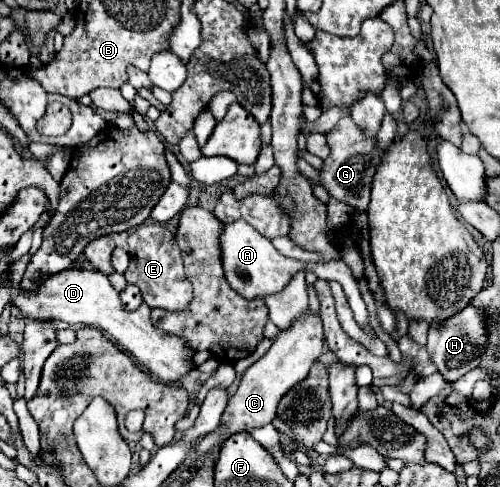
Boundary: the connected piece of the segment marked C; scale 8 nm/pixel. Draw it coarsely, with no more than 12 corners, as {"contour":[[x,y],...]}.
{"contour":[[313,311],[245,371],[219,421],[225,437],[271,423],[323,353]]}

